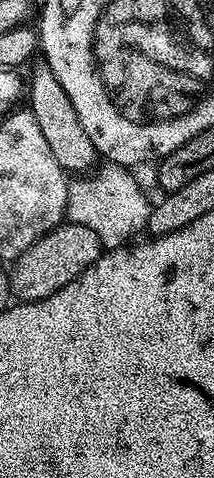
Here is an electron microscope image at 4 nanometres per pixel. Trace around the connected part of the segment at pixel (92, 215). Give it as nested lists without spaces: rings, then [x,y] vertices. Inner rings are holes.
[[[102,163],[97,166],[98,173],[82,175],[79,181],[71,180],[66,194],[66,217],[75,225],[92,227],[107,249],[123,248],[141,229],[150,223],[152,201],[142,194],[138,181],[130,177],[131,170],[124,165]]]

